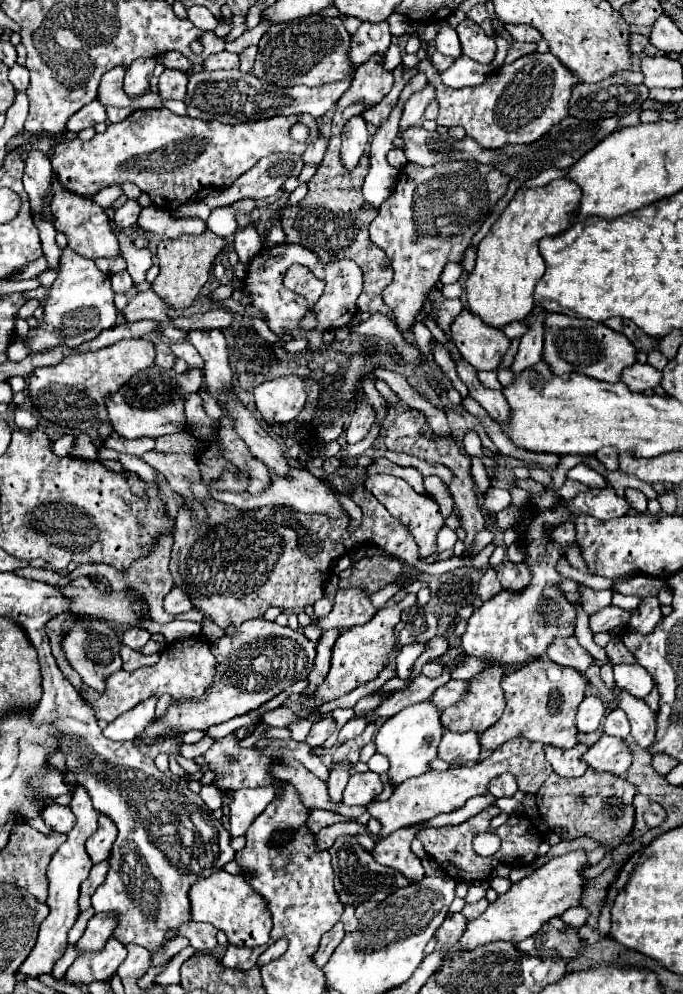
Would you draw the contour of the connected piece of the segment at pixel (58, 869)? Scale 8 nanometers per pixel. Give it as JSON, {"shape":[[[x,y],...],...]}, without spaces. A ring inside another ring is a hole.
{"shape":[[[82,786],[76,788],[74,798],[70,802],[70,808],[76,814],[76,826],[74,826],[74,830],[68,832],[68,840],[56,850],[56,854],[52,856],[52,862],[48,866],[48,880],[50,880],[50,888],[48,890],[50,890],[50,894],[48,894],[46,904],[50,908],[50,914],[42,922],[36,946],[32,948],[32,952],[24,960],[24,964],[20,966],[18,976],[20,974],[28,974],[28,976],[50,974],[54,962],[58,958],[62,958],[62,954],[64,954],[68,930],[72,928],[72,924],[76,922],[78,912],[80,912],[78,910],[78,890],[80,890],[80,884],[88,878],[90,868],[92,868],[92,862],[90,862],[90,856],[86,854],[86,846],[84,844],[90,838],[90,834],[94,834],[94,830],[98,830],[98,812],[94,810],[94,806],[90,802],[90,794],[86,794],[86,790],[82,790]]]}

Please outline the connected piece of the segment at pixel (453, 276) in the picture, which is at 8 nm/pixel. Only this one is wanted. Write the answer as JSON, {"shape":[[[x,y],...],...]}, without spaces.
{"shape":[[[448,262],[448,266],[442,270],[440,282],[442,284],[454,284],[454,282],[458,282],[460,274],[462,274],[462,266],[460,264],[454,264],[454,262]]]}

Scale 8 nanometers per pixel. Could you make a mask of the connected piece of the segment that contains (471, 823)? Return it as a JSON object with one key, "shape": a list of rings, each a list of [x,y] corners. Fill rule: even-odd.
{"shape":[[[490,806],[490,808],[484,808],[480,814],[476,814],[474,818],[458,824],[458,826],[444,826],[444,828],[428,828],[428,830],[420,830],[416,834],[416,838],[424,844],[428,856],[432,856],[440,866],[442,866],[442,872],[460,880],[460,882],[474,882],[474,880],[488,880],[490,878],[490,858],[482,858],[474,852],[472,848],[472,840],[474,836],[478,836],[480,832],[488,832],[490,826],[490,820],[494,816],[498,816],[500,810],[496,806]],[[450,828],[458,828],[458,830],[452,830]]]}

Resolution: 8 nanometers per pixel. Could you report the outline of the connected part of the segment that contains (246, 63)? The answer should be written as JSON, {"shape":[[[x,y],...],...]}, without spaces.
{"shape":[[[250,46],[246,50],[240,52],[240,72],[250,72],[252,70],[252,64],[254,64],[254,58],[256,58],[256,46]]]}

